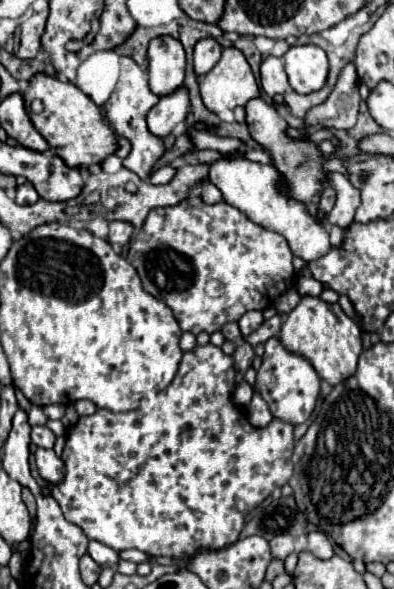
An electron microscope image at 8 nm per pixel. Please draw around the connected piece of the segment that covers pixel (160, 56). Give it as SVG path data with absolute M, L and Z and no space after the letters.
M161 36L149 44L149 88L157 96L173 94L183 86L185 50L179 40Z

